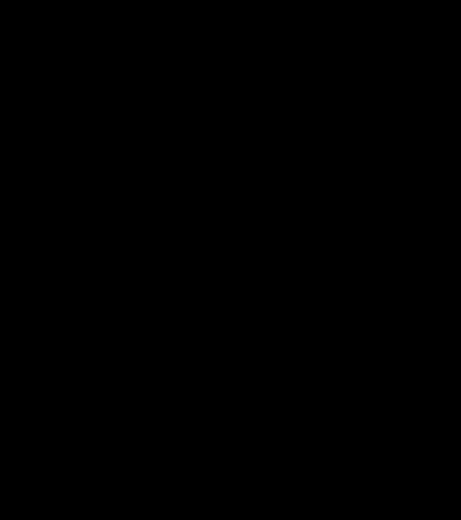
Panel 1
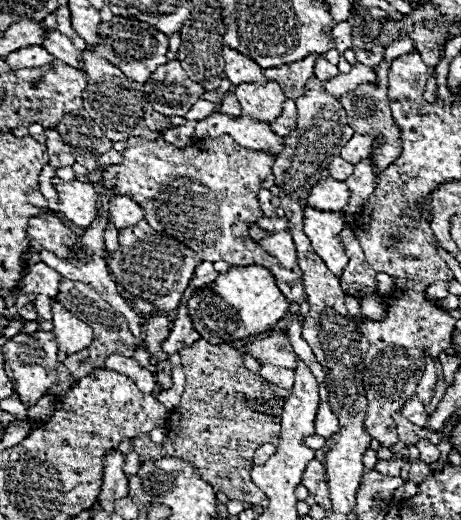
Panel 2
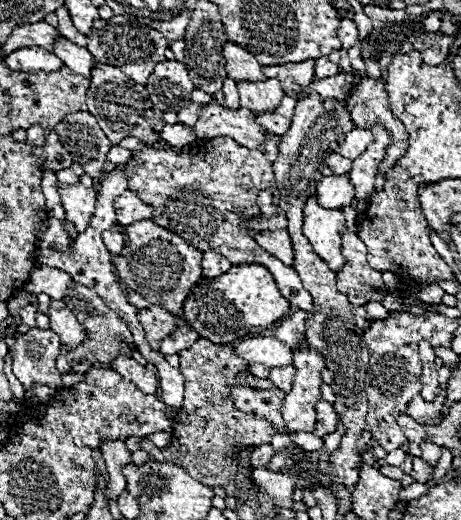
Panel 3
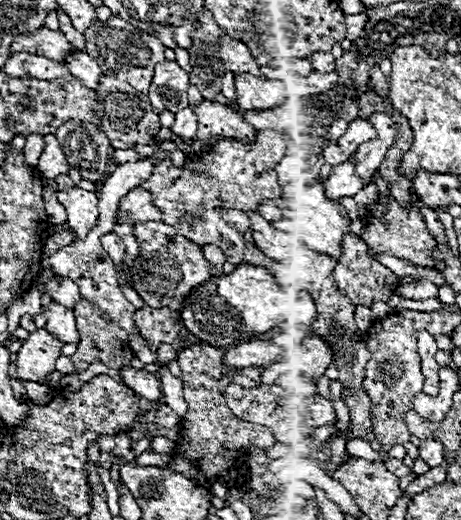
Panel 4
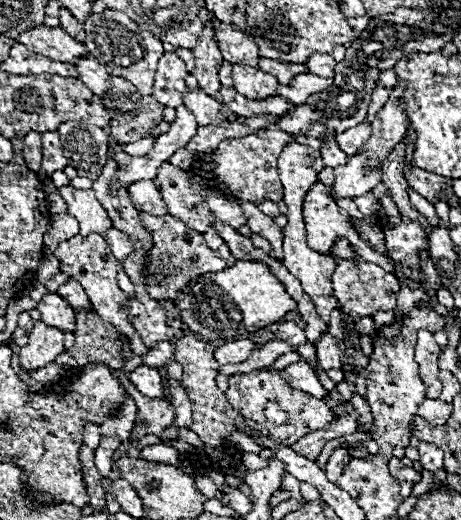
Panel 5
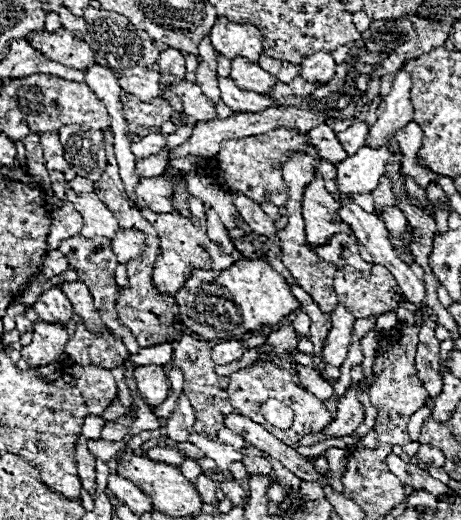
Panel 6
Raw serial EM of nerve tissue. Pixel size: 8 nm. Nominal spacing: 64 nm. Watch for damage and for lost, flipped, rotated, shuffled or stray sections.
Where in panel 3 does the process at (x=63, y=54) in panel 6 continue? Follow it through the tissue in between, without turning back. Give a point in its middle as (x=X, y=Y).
(x=44, y=36)

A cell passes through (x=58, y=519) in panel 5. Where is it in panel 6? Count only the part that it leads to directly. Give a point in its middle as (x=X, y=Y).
(x=8, y=489)

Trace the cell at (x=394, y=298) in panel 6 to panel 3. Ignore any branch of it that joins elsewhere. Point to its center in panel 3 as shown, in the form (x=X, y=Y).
(x=361, y=283)

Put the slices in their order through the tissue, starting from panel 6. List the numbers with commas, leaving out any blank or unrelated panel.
6, 5, 4, 3, 2

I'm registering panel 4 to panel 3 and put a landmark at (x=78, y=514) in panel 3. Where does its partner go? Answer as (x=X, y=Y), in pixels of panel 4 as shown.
(x=78, y=518)

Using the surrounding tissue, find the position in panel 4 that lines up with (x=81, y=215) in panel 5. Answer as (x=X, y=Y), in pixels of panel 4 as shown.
(x=81, y=219)

